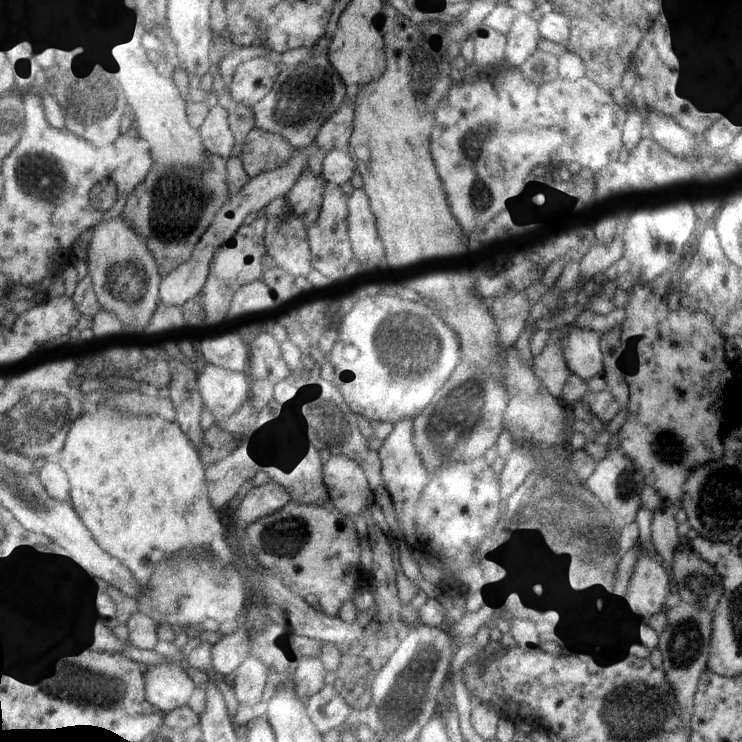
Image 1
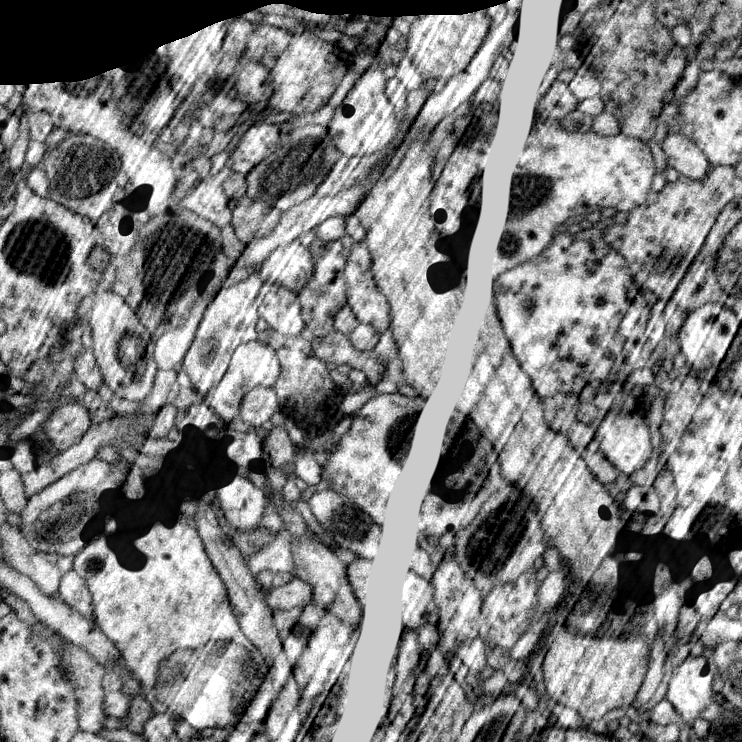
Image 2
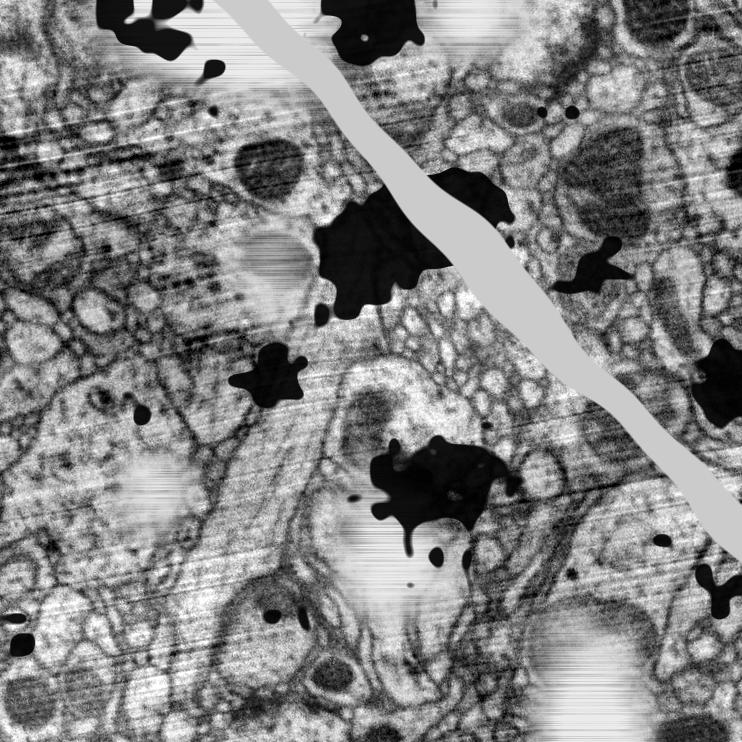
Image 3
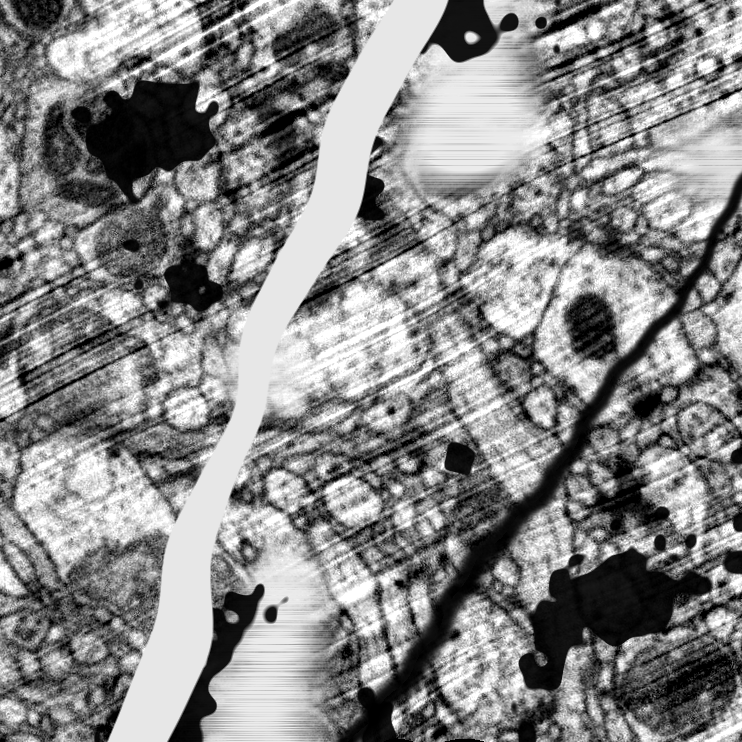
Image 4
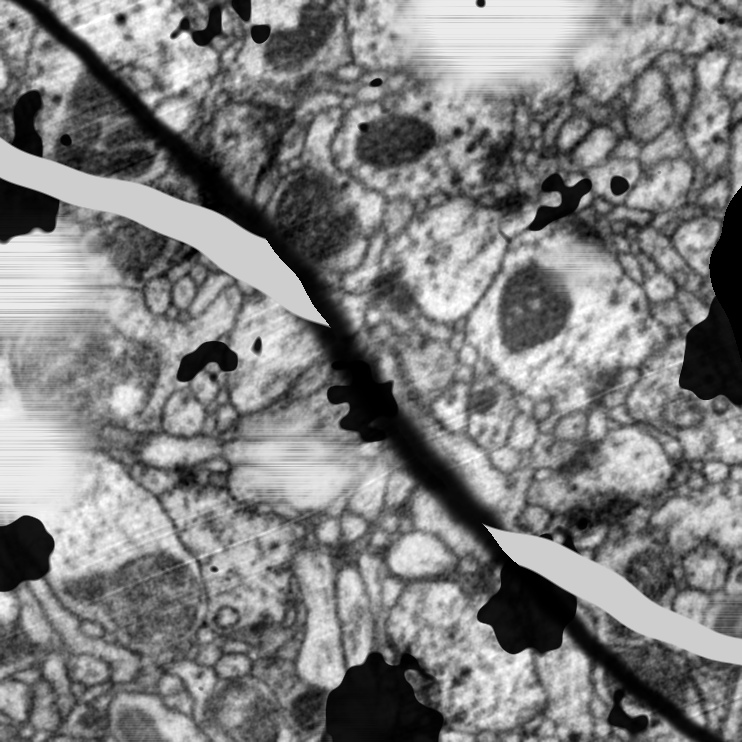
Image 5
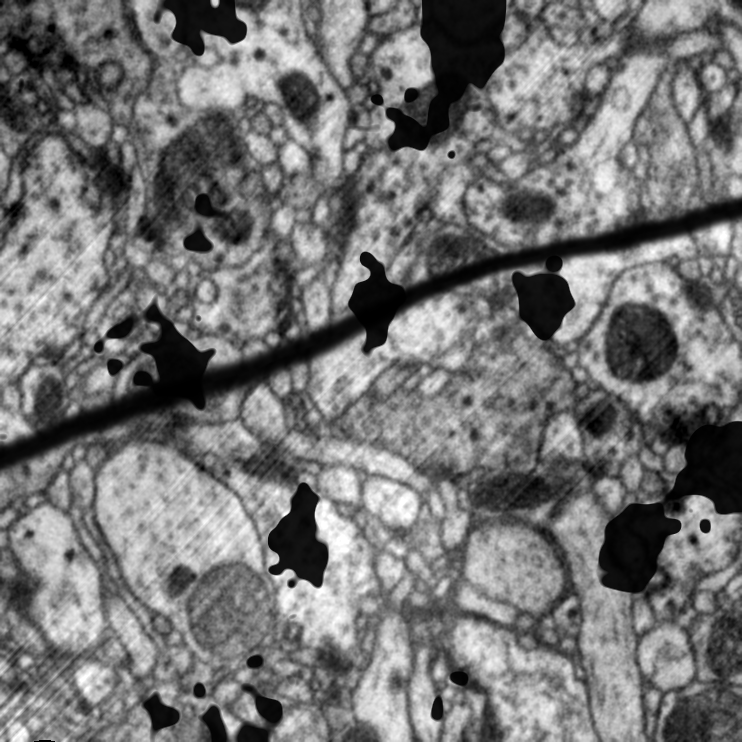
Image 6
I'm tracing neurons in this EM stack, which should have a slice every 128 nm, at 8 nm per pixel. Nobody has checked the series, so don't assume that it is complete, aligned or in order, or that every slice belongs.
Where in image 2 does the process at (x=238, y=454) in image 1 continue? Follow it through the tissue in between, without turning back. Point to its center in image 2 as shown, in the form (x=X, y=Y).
(x=277, y=557)

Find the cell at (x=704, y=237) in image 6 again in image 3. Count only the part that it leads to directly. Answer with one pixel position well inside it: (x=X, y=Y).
(x=25, y=343)

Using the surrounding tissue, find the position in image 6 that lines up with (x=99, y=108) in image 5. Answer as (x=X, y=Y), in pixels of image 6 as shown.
(x=198, y=165)

